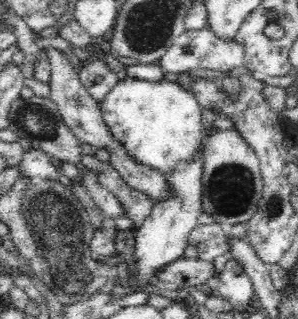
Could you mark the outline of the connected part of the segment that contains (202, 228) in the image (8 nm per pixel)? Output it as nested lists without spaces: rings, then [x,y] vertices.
[[[198,223],[189,234],[183,258],[213,262],[220,255],[227,254],[229,230],[226,225]]]

